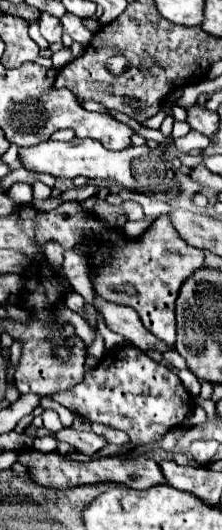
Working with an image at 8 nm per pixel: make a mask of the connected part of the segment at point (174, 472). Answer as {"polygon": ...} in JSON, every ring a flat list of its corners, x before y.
{"polygon":[[161,461,159,467,161,467,161,471,163,471,163,475,165,475,165,479,167,479,169,485,191,493,191,487,193,487,191,467,179,467,173,461]]}

